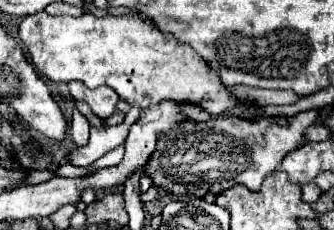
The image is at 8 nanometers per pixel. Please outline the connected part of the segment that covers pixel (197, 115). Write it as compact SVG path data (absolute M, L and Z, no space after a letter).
M187 104L182 108L182 114L186 116L190 121L193 122L203 122L209 120L210 118L214 118L213 116L209 115L207 112L201 110L198 106L192 106Z

